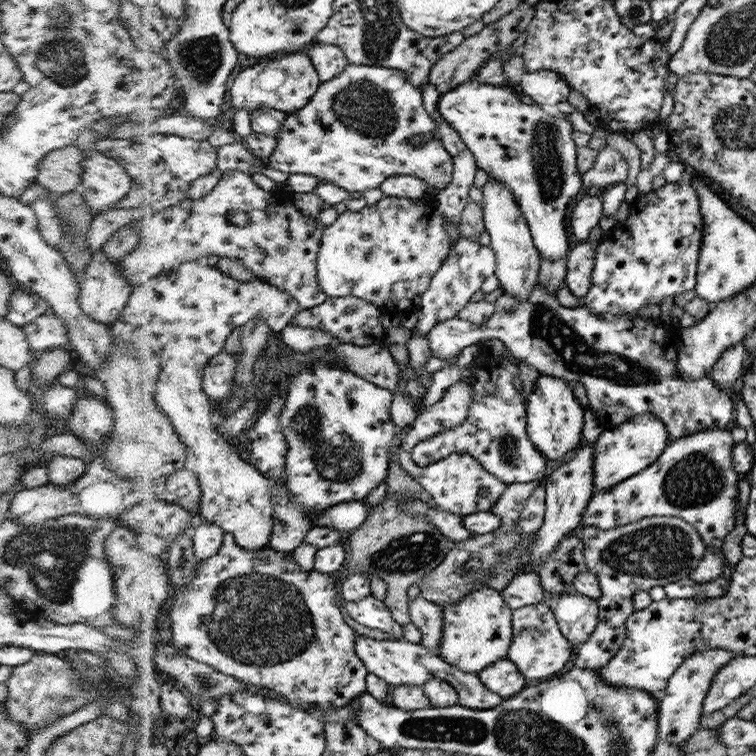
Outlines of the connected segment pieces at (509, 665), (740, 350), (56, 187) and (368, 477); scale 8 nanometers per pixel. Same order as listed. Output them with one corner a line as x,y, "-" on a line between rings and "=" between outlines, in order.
507,658
486,667
484,671
478,673
478,676
486,688
505,699
513,697
529,685
517,664
=
742,341
730,345
726,351
722,352
720,360
710,372
717,388
724,391
726,389
737,389
740,380
746,370
748,356
=
74,144
50,151
38,165
35,182
55,195
79,188
84,162
83,151
=
318,359
312,370
306,370
303,374
299,374
296,377
292,377
289,382
289,398
287,398
286,407
284,407
284,413
282,413
282,428
284,428
284,434
286,434
286,440
290,444
290,451
288,451
288,463
286,463
286,485
278,483
276,479
273,480
274,484
274,516
276,516
276,523
274,526
274,533
270,545
278,551
295,551
302,544
306,543
309,533
316,527
314,523
314,514
320,514
320,512
326,512
338,504
344,504
354,502
357,500
364,500
369,498
374,489
380,487
384,481
389,480
389,468
390,459
390,446
396,437
397,426
392,422
390,418
390,407
393,402
393,392
389,389
381,388
374,384
373,381
366,380
360,373
352,372
350,369
344,369
344,367
338,367
334,363
328,362
328,360

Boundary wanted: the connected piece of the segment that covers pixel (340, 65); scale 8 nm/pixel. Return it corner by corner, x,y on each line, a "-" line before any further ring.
315,44
307,53
312,57
323,82
340,76
350,65
344,48
336,44

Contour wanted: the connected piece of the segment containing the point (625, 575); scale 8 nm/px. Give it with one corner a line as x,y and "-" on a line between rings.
646,517
632,524
601,530
596,526
582,526
573,532
573,536
584,540
586,546
585,558
588,571
596,575
601,592
598,604
600,605
600,622
597,624
594,634
578,646
578,656
571,667
600,669
612,662
618,651
625,644
626,623
633,614
634,600
632,596
638,590
649,591
654,586
666,586
667,584
685,579
701,562
707,550
705,541
694,529
694,525
676,517

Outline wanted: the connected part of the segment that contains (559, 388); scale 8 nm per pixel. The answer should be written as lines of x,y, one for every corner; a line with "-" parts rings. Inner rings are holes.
540,374
535,384
530,395
526,396
529,401
526,403
529,438
538,451
550,460
549,466
556,467
565,462
564,456
582,442
580,432
582,432
582,422
584,422
582,420
584,410
578,404
578,400
574,398
568,382
564,382
562,378

